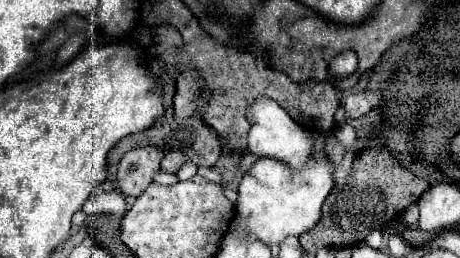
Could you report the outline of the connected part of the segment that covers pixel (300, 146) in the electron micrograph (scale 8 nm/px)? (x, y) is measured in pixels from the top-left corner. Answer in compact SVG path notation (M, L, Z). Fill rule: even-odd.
M256 99L256 103L248 105L248 121L250 121L250 131L248 131L248 151L260 157L272 157L288 163L292 169L300 169L310 153L312 153L312 141L310 135L296 123L292 117L274 101L274 99Z

